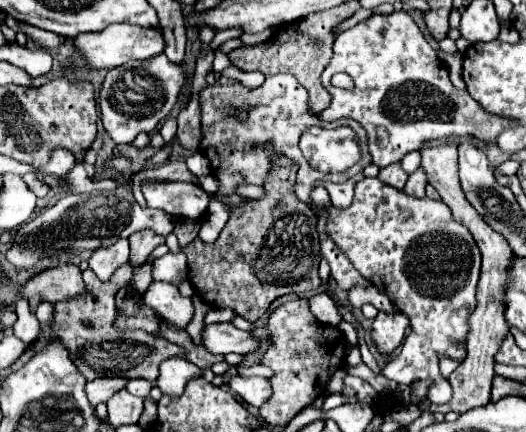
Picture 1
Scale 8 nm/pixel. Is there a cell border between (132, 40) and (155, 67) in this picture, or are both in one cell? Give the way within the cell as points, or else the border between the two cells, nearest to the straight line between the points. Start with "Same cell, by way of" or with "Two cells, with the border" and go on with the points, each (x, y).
Two cells, with the border (107, 70), (117, 68), (118, 66), (123, 66), (126, 62), (129, 61), (149, 60), (150, 58), (155, 58), (157, 55), (164, 53)

